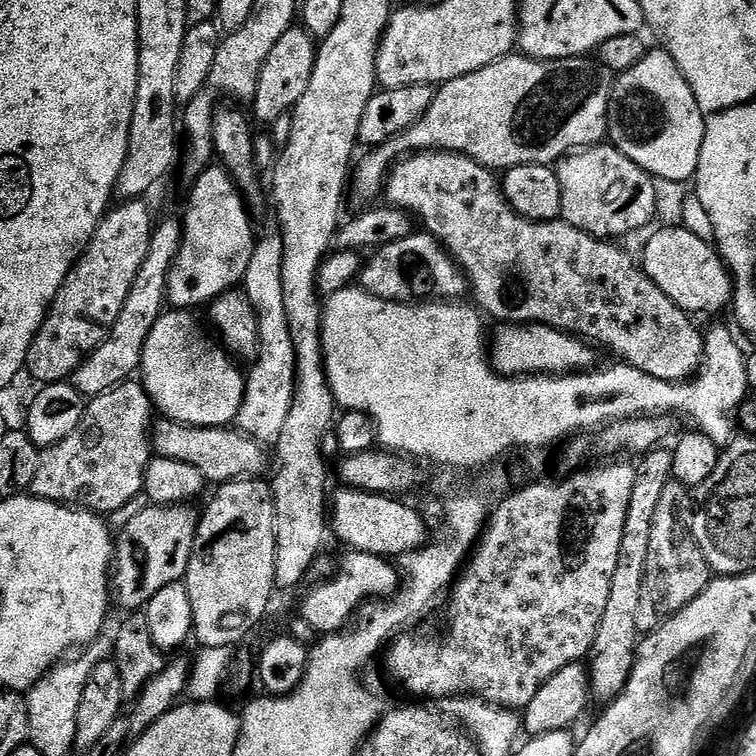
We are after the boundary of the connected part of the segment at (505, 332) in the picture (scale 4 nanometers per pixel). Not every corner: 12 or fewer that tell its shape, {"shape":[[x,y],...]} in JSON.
{"shape":[[501,323],[490,359],[502,376],[571,374],[593,345],[545,324]]}

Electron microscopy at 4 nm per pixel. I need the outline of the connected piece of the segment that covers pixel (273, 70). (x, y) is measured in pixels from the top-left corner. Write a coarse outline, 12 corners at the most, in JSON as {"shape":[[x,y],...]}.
{"shape":[[303,26],[278,38],[258,74],[257,121],[291,113],[310,86],[317,41]]}

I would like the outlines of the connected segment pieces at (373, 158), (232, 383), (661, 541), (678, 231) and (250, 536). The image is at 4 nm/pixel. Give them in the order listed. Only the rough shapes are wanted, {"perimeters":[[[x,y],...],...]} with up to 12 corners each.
{"perimeters":[[[504,56],[365,151],[351,195],[414,152],[555,165],[607,137],[592,58]],[[188,310],[154,322],[138,372],[161,417],[226,428],[246,376]],[[683,484],[662,490],[636,619],[652,632],[714,578]],[[683,225],[656,231],[640,264],[684,312],[731,303],[719,252]],[[229,480],[201,511],[183,582],[203,647],[272,604],[272,485]]]}

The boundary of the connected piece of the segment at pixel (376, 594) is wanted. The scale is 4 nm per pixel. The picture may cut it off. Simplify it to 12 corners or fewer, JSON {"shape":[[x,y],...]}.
{"shape":[[355,550],[313,583],[299,619],[340,631],[361,604],[391,598],[402,573],[391,559]]}

